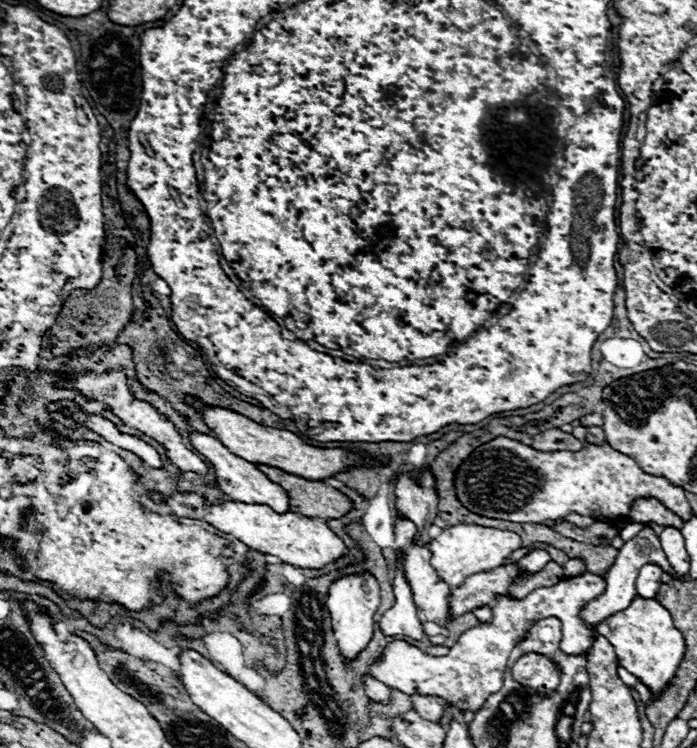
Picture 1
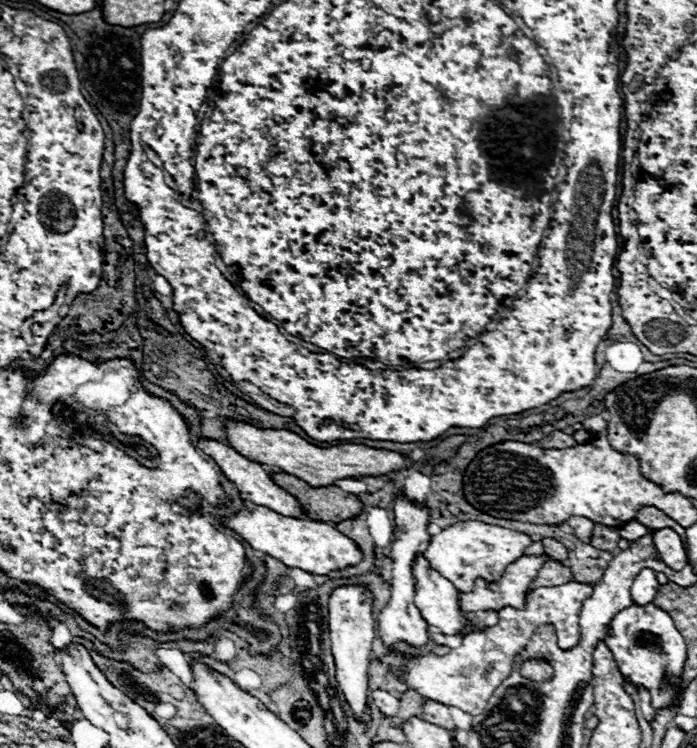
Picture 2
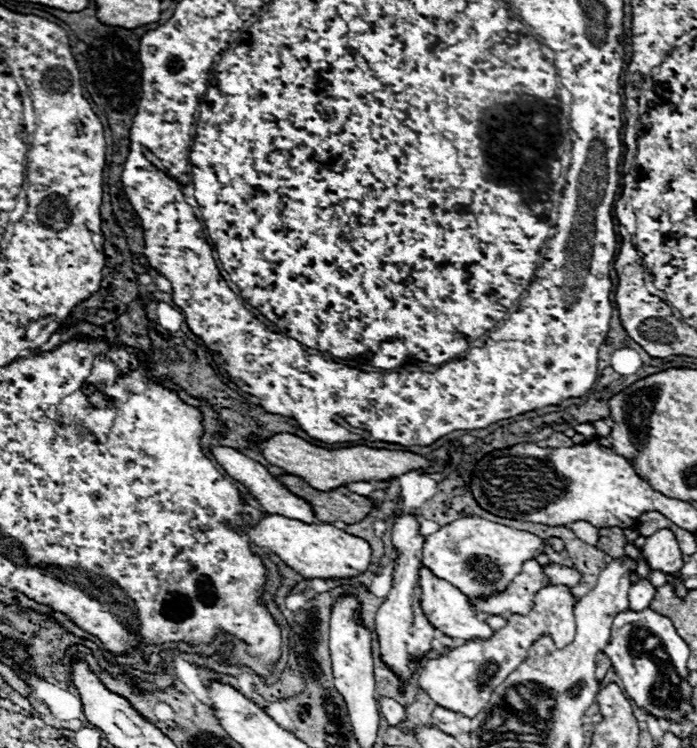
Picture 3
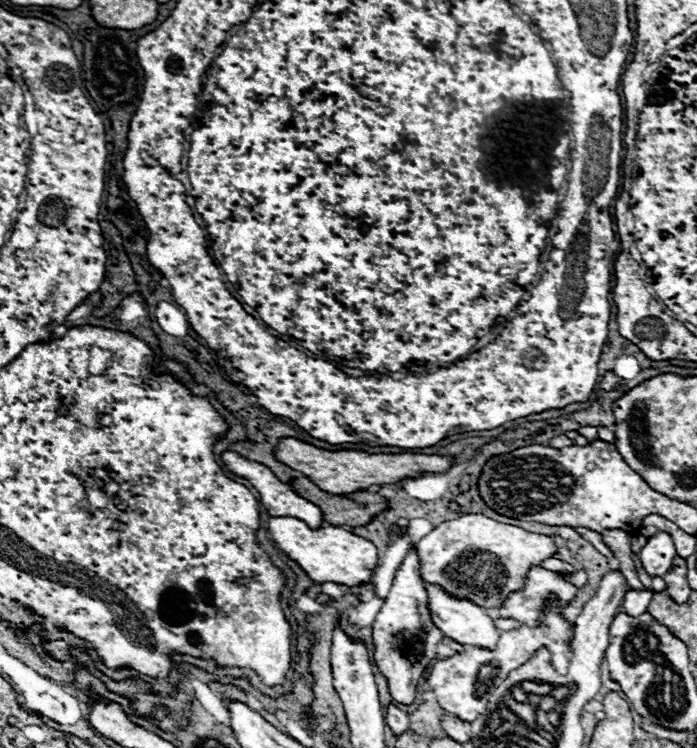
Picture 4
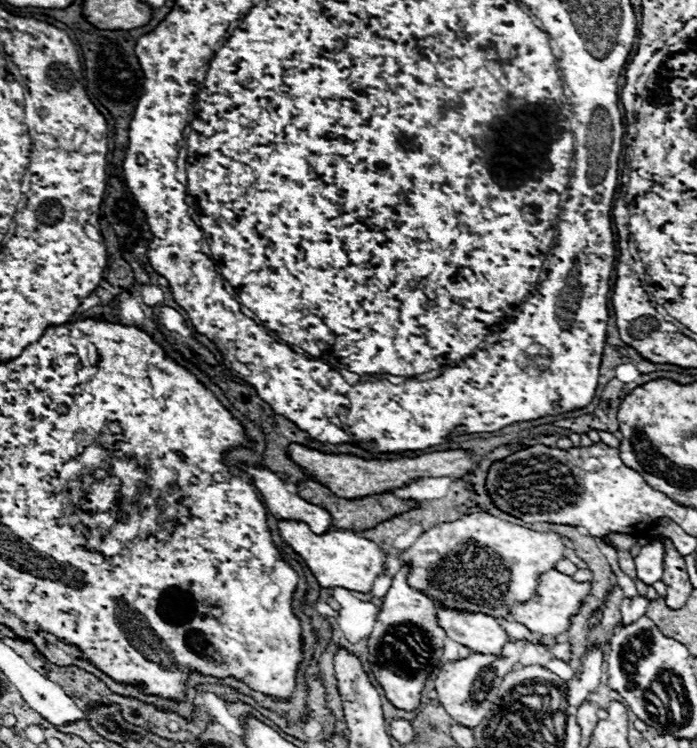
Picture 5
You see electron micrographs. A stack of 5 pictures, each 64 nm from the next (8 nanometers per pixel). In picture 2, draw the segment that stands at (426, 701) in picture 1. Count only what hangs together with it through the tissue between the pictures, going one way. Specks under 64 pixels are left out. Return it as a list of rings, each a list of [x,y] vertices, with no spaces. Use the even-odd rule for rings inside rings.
[[[428,700],[428,702],[424,704],[424,720],[426,720],[426,722],[432,722],[432,724],[436,724],[436,726],[440,726],[440,728],[446,728],[446,730],[450,730],[450,732],[456,730],[456,726],[454,726],[454,722],[452,722],[452,718],[450,718],[448,706],[444,706],[444,704],[440,704],[440,702],[434,702],[434,700]]]

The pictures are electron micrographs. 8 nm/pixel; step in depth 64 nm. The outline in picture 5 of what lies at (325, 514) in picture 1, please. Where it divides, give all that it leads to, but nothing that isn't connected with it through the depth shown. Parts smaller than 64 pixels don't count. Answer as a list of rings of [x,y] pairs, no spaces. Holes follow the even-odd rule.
[[[304,480],[298,484],[298,494],[308,500],[310,504],[316,504],[316,506],[322,506],[324,510],[328,510],[332,514],[332,524],[334,528],[340,528],[340,530],[352,530],[352,532],[358,532],[358,530],[370,530],[370,528],[376,528],[380,522],[384,520],[392,520],[394,516],[398,514],[404,514],[412,508],[418,508],[418,500],[404,500],[404,498],[398,498],[394,494],[380,494],[380,496],[366,496],[366,498],[358,498],[358,500],[348,500],[348,498],[338,498],[336,494],[332,494],[326,486],[314,482],[314,480]]]

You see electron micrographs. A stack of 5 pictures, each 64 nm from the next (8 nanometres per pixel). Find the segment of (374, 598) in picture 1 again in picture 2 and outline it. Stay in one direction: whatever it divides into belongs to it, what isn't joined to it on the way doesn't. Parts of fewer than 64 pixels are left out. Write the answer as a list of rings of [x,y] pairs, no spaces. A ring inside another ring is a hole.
[[[340,586],[332,592],[330,598],[330,642],[332,642],[332,654],[334,654],[334,662],[336,662],[336,682],[340,686],[340,692],[346,696],[354,716],[362,722],[368,724],[370,722],[370,706],[368,706],[368,698],[370,698],[370,688],[368,688],[368,668],[370,668],[370,654],[372,654],[372,640],[374,640],[374,618],[372,618],[372,596],[366,588],[358,588],[358,586]]]

